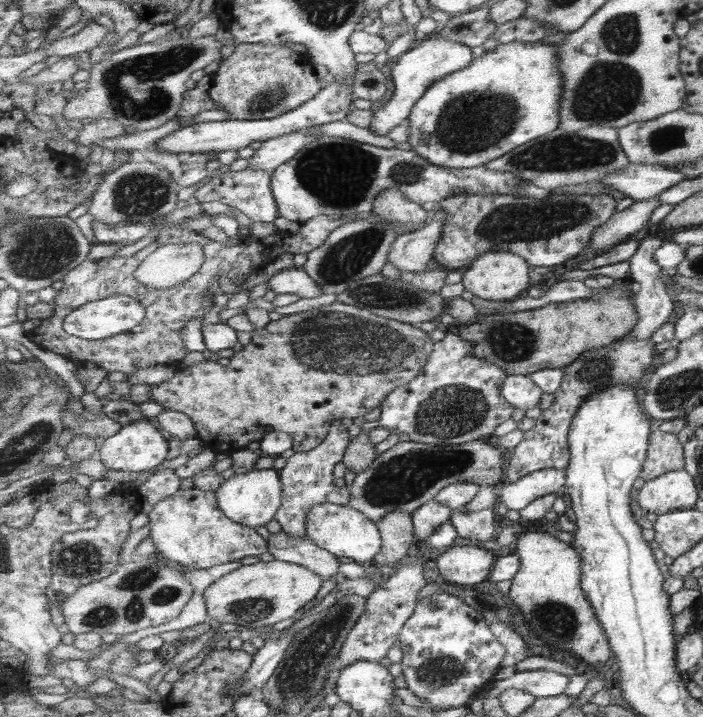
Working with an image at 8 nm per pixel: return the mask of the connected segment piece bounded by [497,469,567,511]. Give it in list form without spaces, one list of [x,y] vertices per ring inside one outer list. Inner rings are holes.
[[[555,469],[541,470],[529,474],[529,476],[521,478],[521,480],[515,483],[508,483],[505,481],[498,486],[497,496],[499,496],[499,503],[503,504],[507,509],[520,511],[526,506],[531,505],[533,502],[536,502],[537,498],[555,494],[556,492],[559,492],[561,488],[565,490],[565,483],[567,483],[565,471],[566,470]]]

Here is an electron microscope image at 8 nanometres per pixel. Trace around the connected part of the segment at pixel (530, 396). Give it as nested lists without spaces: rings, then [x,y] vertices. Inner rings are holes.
[[[525,374],[508,375],[501,389],[505,400],[523,411],[539,406],[543,392],[530,375]]]

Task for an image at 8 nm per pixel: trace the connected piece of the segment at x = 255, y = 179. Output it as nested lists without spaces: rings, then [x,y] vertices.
[[[250,167],[239,171],[224,169],[219,175],[205,181],[193,193],[198,202],[217,202],[239,209],[251,221],[274,223],[280,216],[279,209],[272,191],[272,170],[253,170]]]

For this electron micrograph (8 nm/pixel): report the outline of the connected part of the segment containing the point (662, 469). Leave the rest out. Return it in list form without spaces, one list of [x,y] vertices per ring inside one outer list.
[[[661,432],[652,433],[641,479],[653,481],[669,472],[684,470],[686,466],[684,445],[679,442],[677,434]]]

